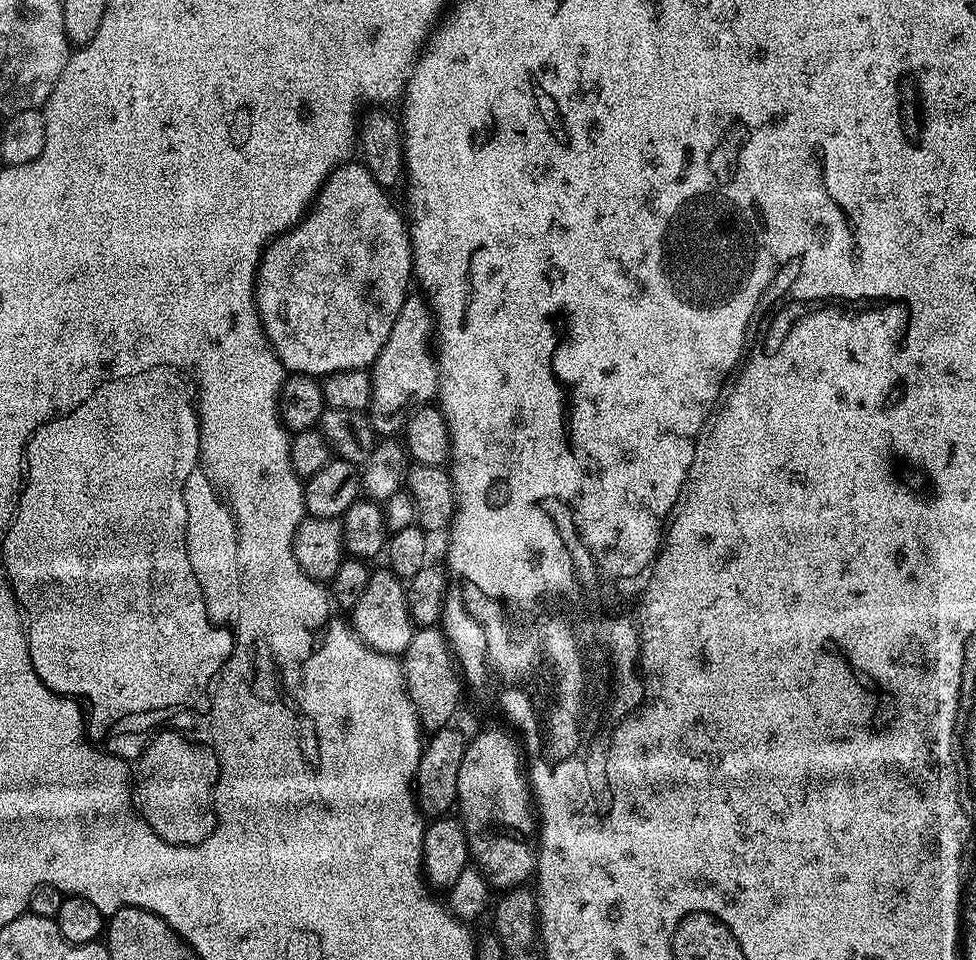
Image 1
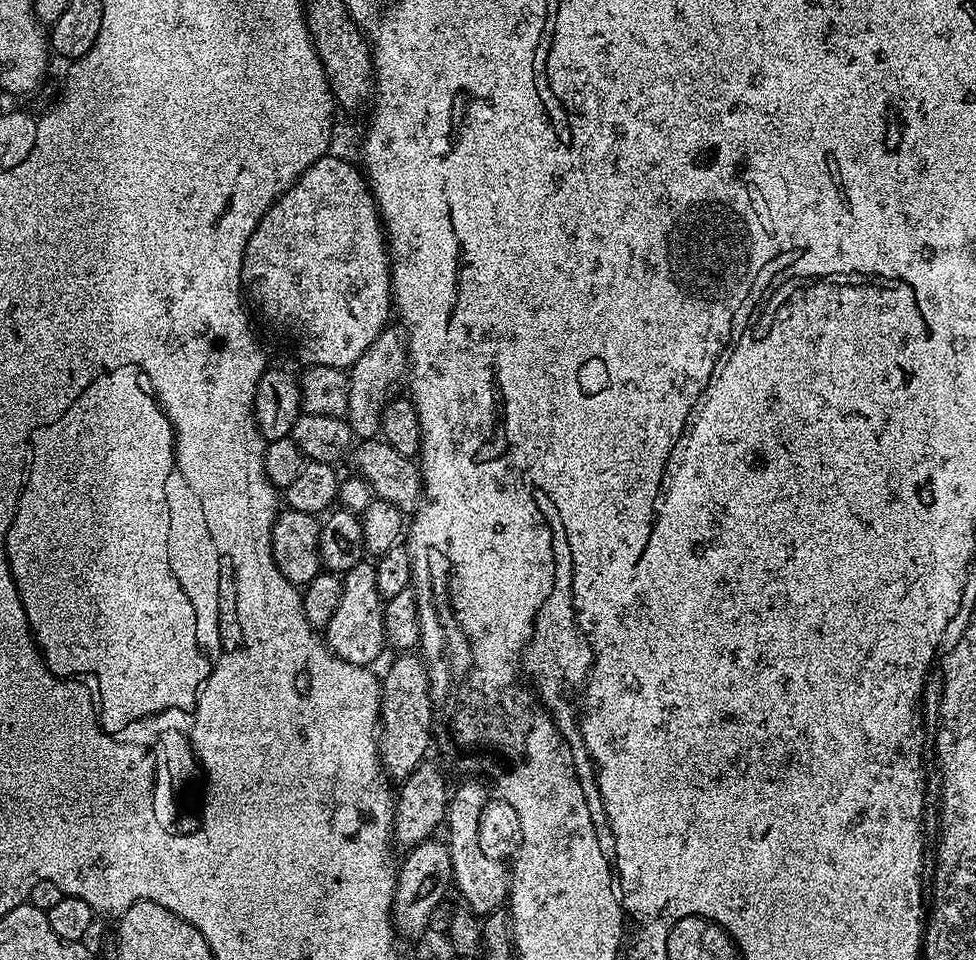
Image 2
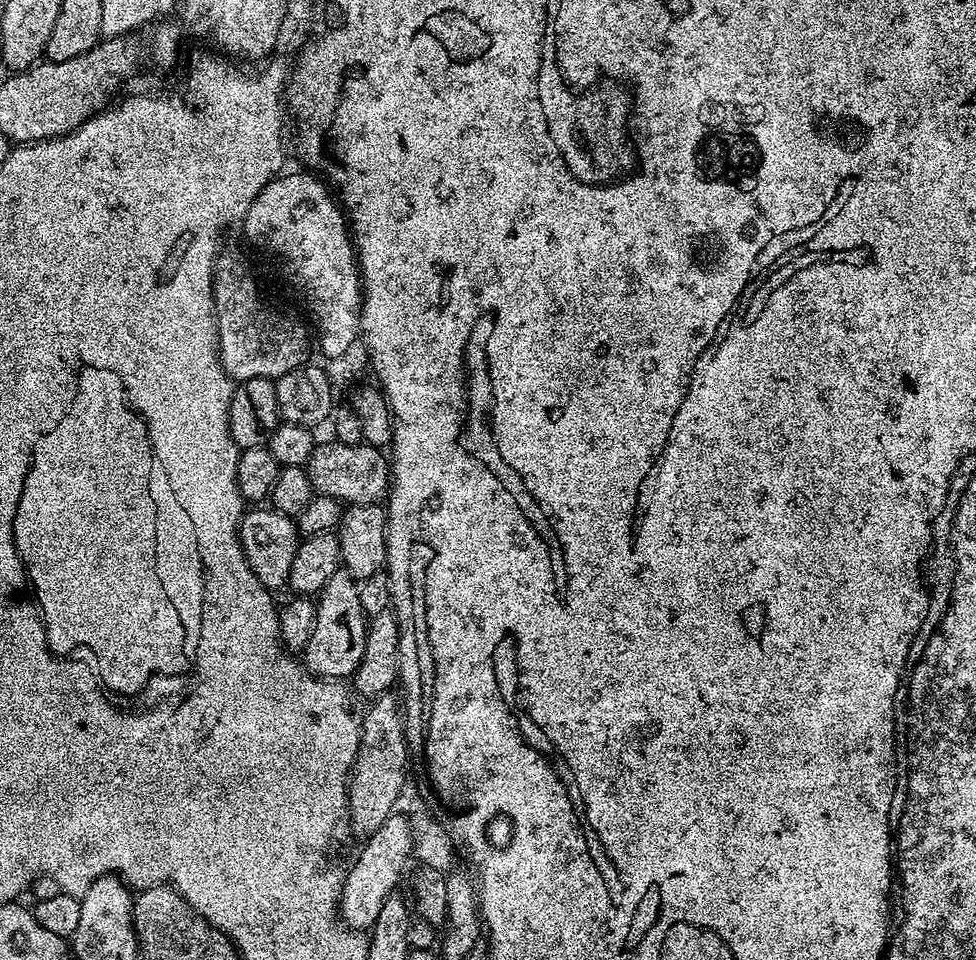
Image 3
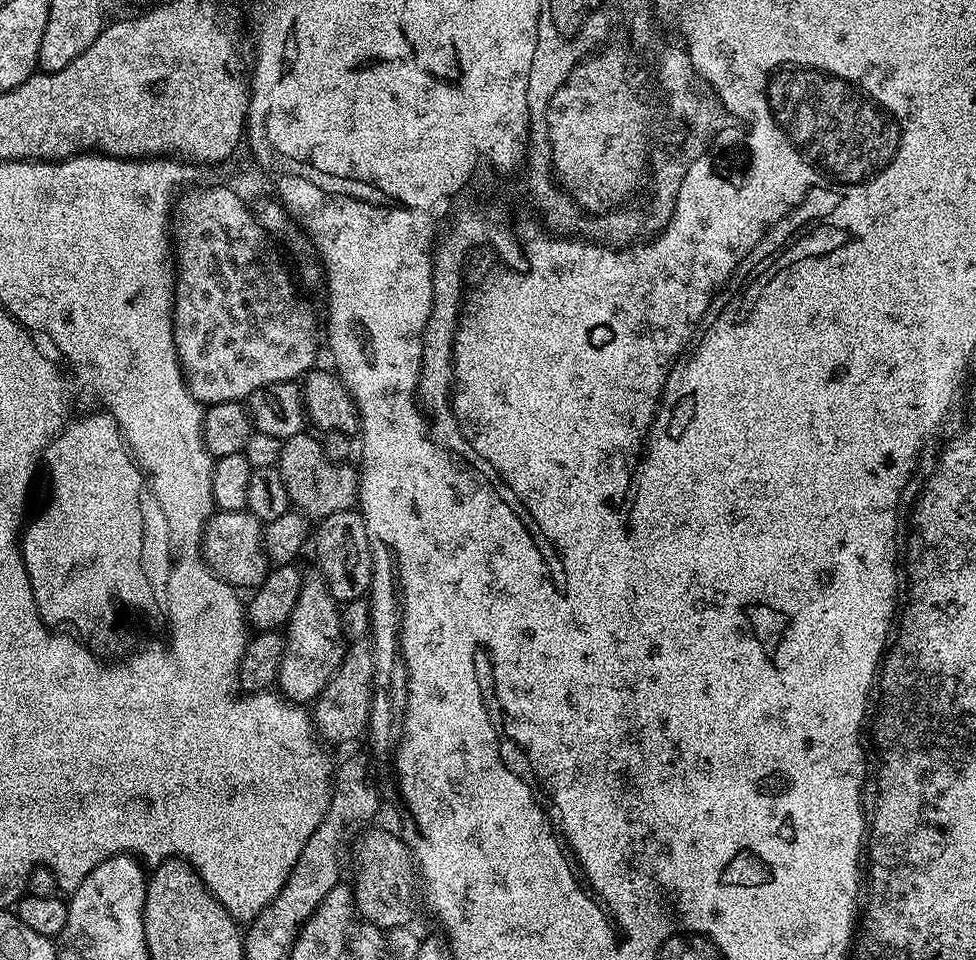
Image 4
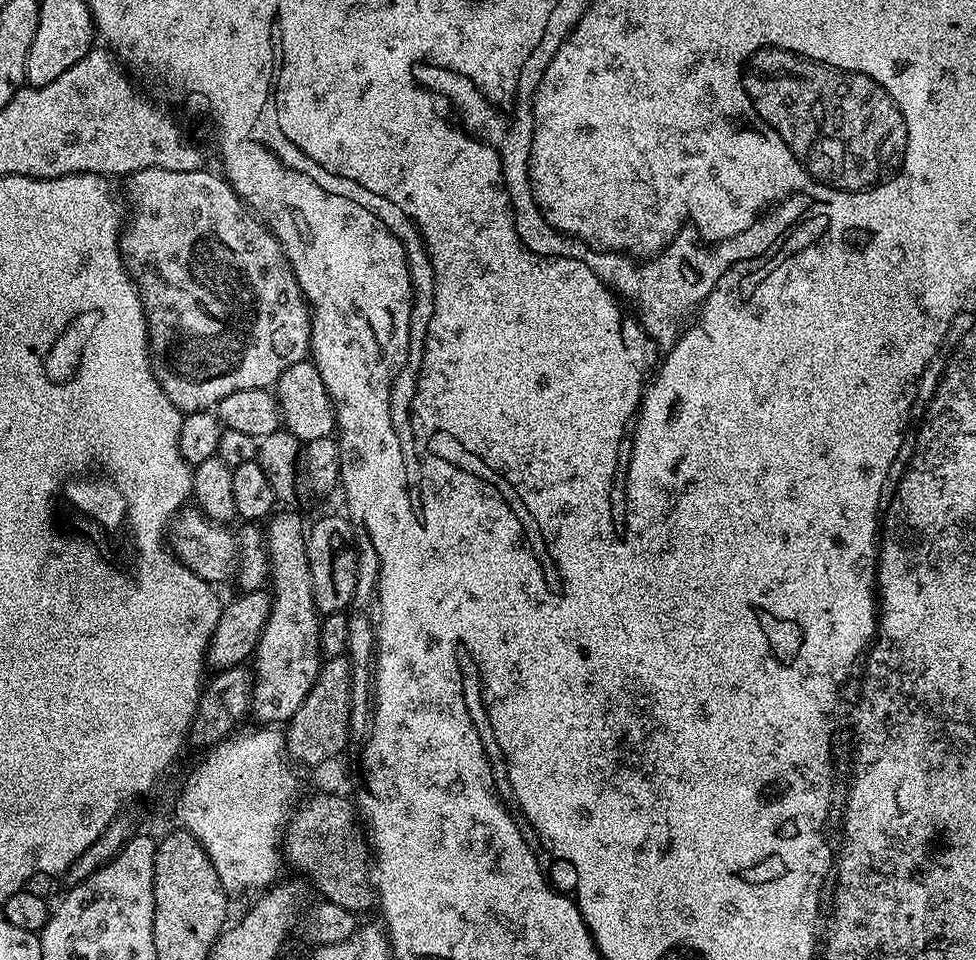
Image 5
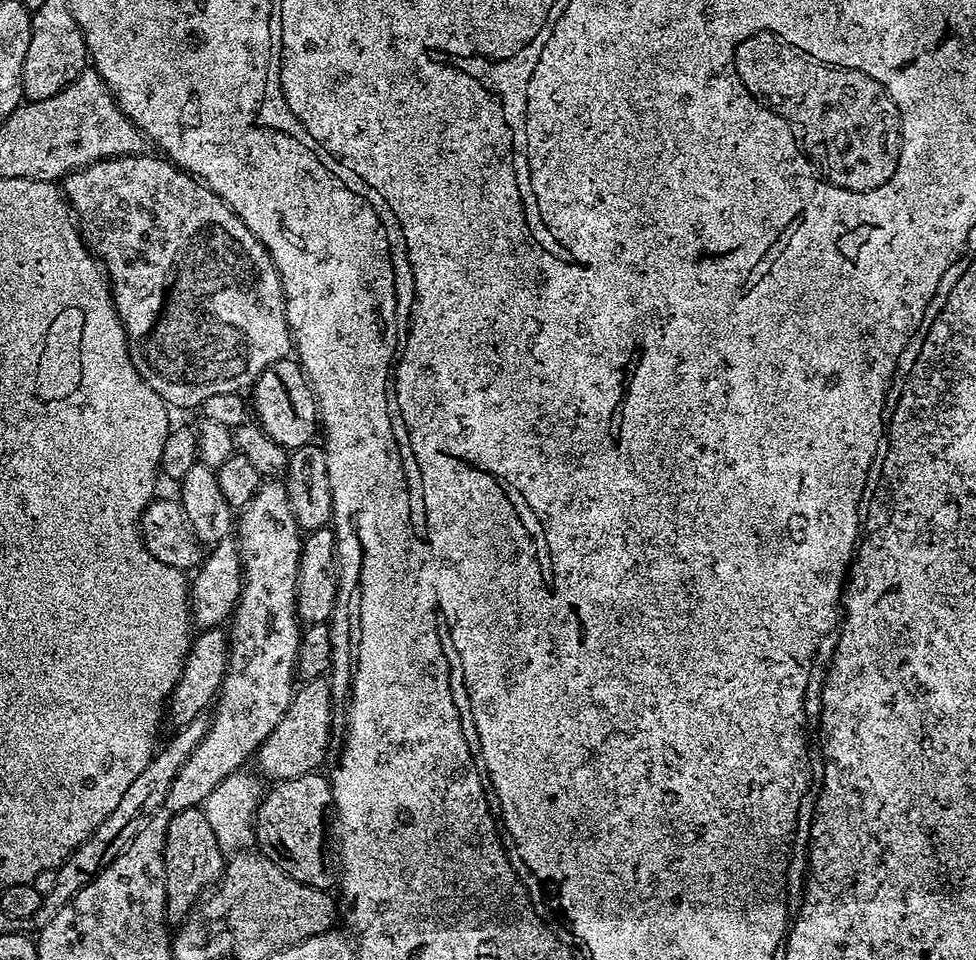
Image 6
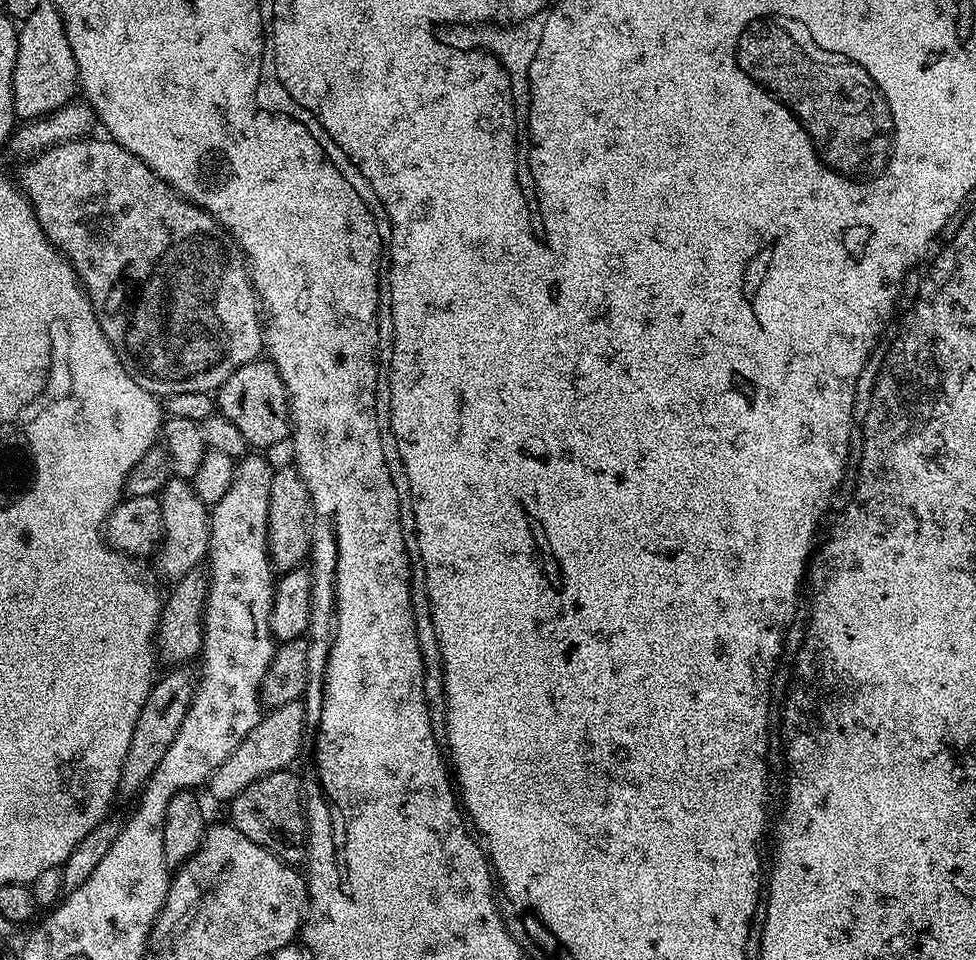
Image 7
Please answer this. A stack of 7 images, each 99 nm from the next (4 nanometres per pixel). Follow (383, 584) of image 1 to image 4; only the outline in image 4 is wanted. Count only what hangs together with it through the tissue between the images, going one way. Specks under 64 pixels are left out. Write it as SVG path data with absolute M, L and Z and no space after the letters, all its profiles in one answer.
M313 574L305 579L284 632L284 657L280 659L278 688L285 701L302 705L315 701L342 666L346 637L340 625L340 609L341 605L330 594L323 576Z

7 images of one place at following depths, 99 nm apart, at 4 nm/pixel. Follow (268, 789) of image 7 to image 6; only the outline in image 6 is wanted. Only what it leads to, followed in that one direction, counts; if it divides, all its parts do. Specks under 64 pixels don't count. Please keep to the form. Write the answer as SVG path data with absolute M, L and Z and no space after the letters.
M309 774L278 780L271 785L272 789L265 791L260 797L260 805L256 808L254 821L254 844L259 855L265 856L278 870L282 870L294 882L302 882L311 888L327 889L328 876L324 873L324 815L329 815L332 803L332 786L327 779L320 774Z

